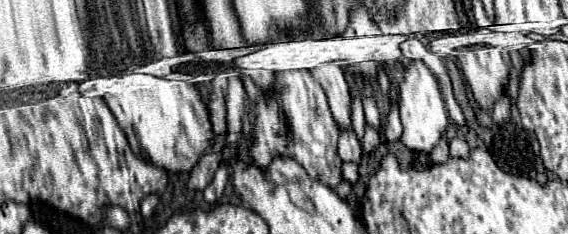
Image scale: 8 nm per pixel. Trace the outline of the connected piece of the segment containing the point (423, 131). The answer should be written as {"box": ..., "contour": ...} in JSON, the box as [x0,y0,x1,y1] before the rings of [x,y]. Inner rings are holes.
{"box":[399,61,447,153],"contour":[[[411,61],[403,69],[403,79],[399,81],[399,119],[403,125],[401,143],[417,153],[429,153],[447,129],[447,113],[437,79],[423,61]]]}

